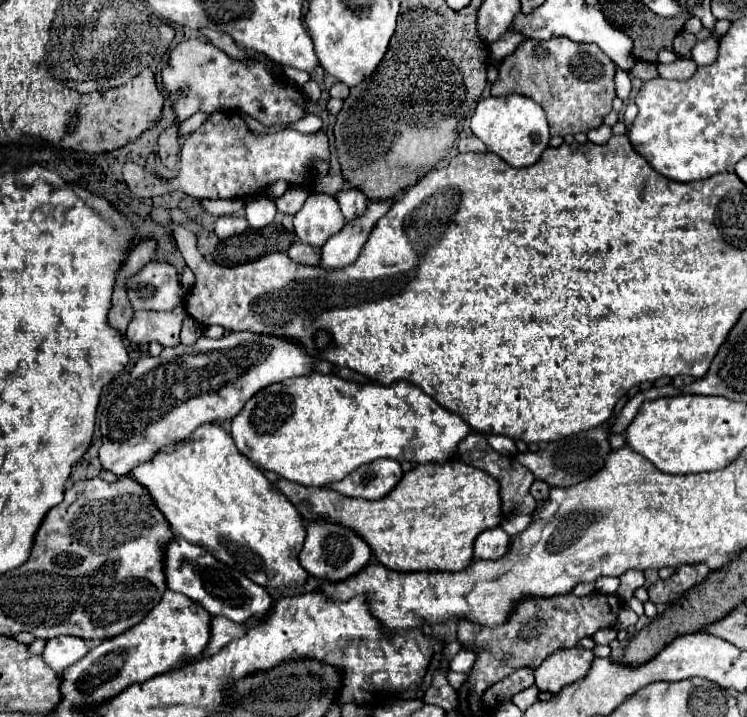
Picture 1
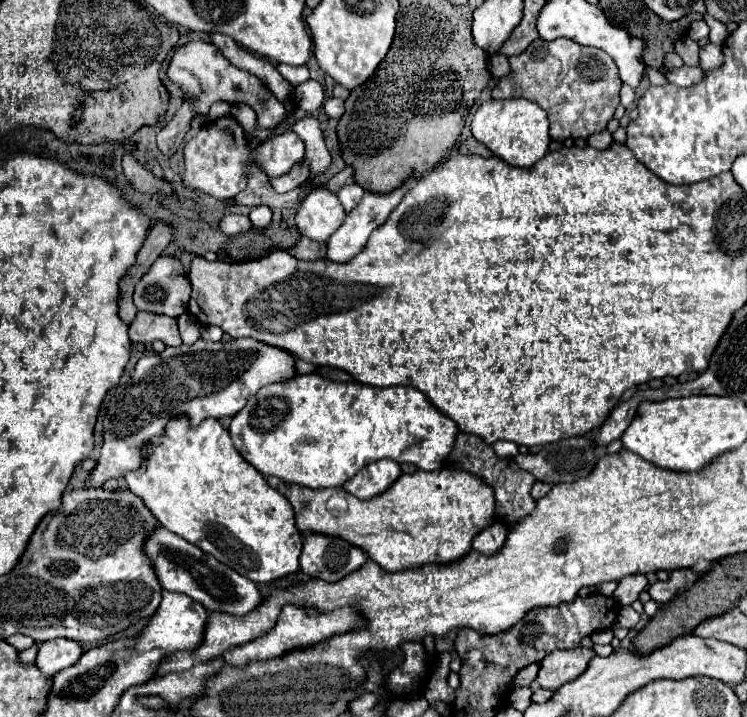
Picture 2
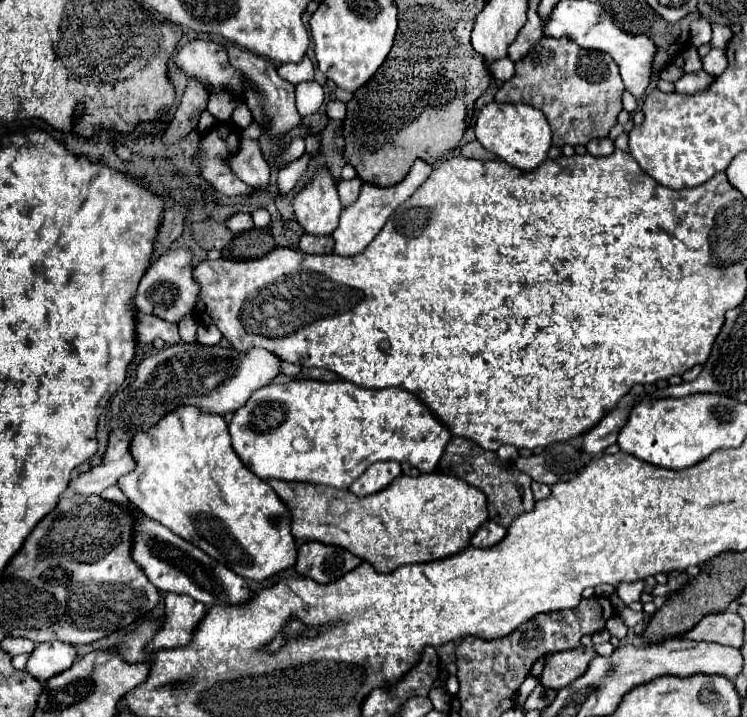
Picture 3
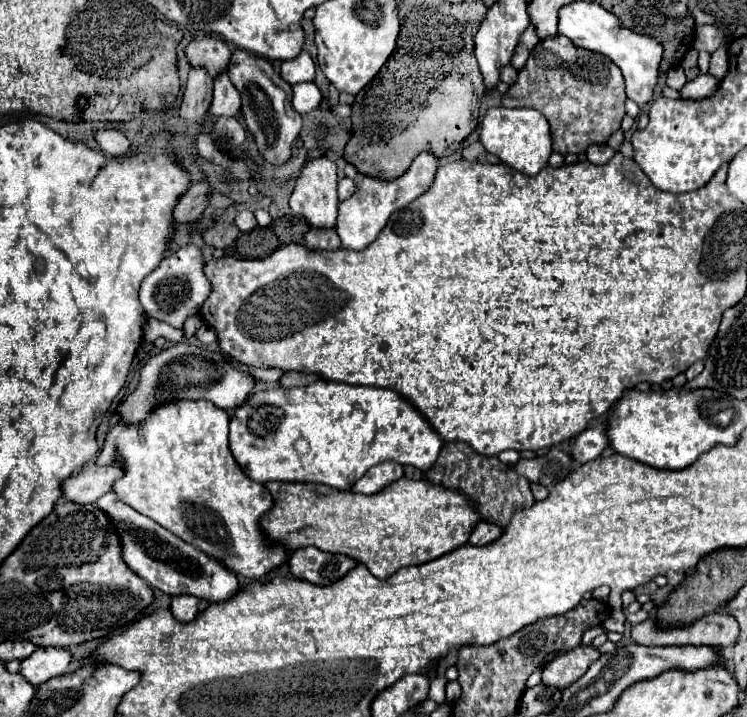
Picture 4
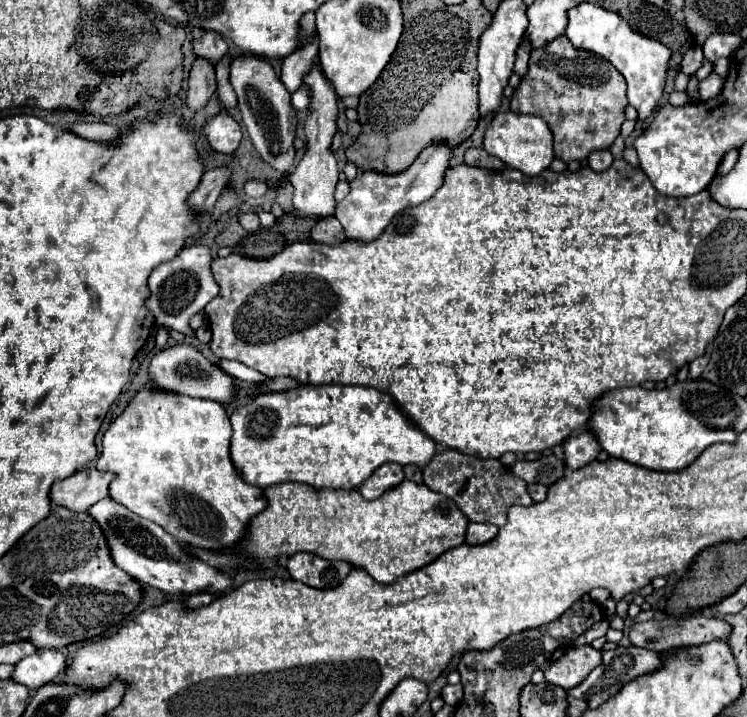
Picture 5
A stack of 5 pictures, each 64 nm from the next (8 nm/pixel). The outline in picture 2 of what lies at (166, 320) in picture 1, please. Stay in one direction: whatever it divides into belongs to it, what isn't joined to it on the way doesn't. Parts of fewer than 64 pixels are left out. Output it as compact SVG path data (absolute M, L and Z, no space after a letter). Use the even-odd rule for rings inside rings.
M150 312L136 314L136 320L128 326L128 336L138 344L150 344L154 340L162 340L166 346L182 344L178 334L178 318L156 316Z

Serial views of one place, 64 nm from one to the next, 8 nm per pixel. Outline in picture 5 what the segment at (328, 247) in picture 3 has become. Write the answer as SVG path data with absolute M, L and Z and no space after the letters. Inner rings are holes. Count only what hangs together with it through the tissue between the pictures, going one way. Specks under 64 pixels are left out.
M328 218L328 220L320 220L312 230L310 230L310 240L318 242L318 244L340 244L344 242L344 232L342 226L336 218Z

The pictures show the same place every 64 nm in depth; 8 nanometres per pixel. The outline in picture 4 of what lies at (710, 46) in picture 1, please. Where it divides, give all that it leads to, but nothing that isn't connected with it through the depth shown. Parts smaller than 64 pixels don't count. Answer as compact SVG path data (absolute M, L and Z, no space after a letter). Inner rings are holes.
M718 48L716 52L712 52L710 56L710 66L708 66L708 72L712 76L716 76L718 80L722 80L728 72L728 54L724 48Z

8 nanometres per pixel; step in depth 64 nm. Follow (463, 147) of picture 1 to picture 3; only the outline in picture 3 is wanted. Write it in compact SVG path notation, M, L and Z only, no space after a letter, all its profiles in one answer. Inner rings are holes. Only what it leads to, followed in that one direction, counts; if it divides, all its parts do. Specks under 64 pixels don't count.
M472 140L472 142L466 142L460 146L460 154L466 156L466 158L482 158L482 160L492 160L496 158L492 152L488 152L478 140Z

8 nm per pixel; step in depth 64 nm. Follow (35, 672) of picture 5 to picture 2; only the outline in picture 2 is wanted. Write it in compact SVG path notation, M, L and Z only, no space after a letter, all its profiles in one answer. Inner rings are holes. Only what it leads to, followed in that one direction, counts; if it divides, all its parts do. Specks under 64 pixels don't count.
M56 638L40 644L36 666L46 674L54 676L56 672L72 666L80 656L84 654L84 646L80 642L68 640L68 638Z

